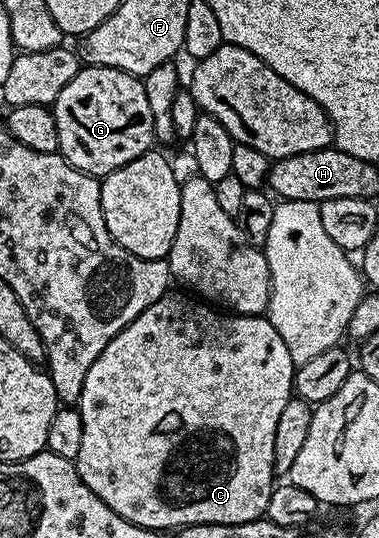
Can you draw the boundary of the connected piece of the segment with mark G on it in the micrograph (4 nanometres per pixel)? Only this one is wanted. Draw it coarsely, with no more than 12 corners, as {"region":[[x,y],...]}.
{"region":[[84,66],[51,107],[59,155],[103,176],[149,153],[135,74]]}

